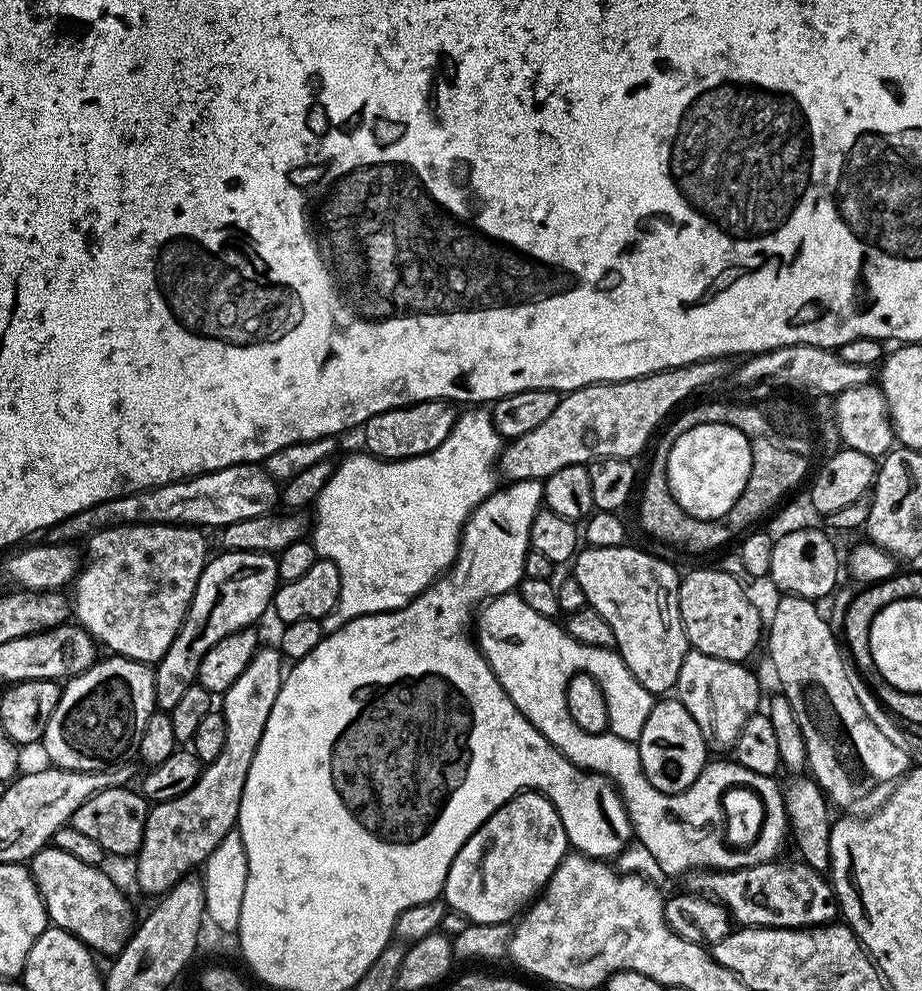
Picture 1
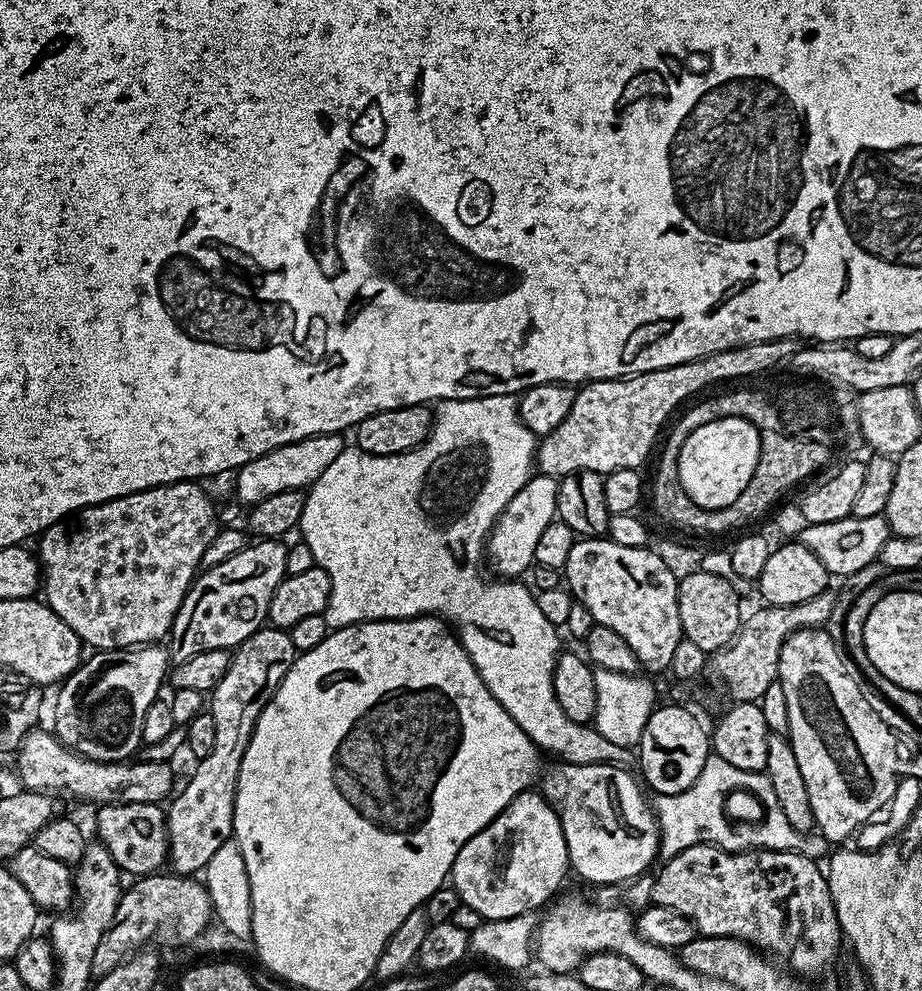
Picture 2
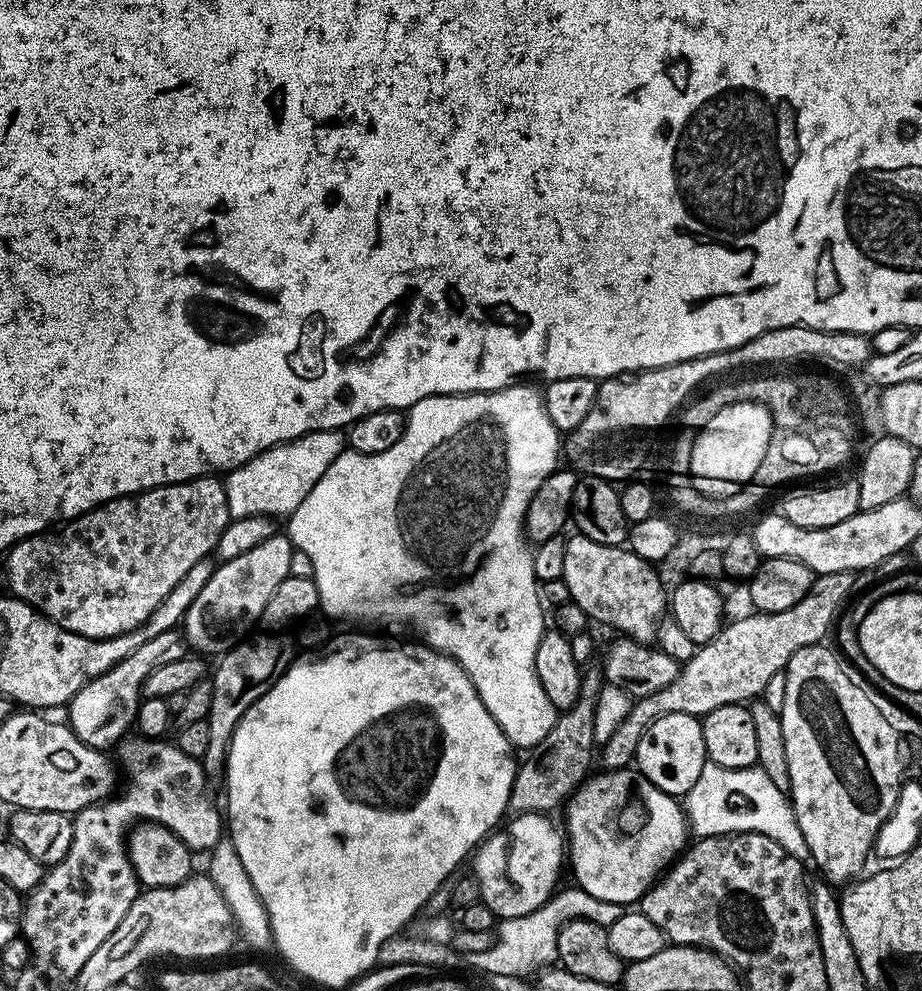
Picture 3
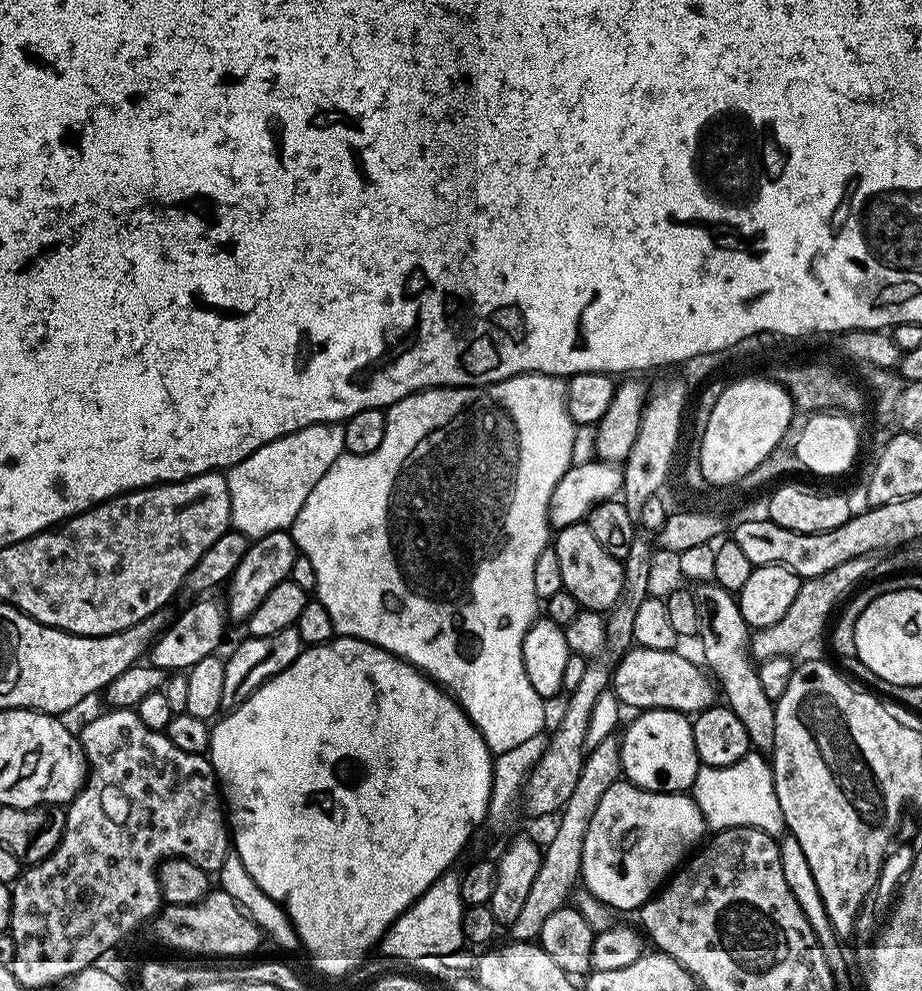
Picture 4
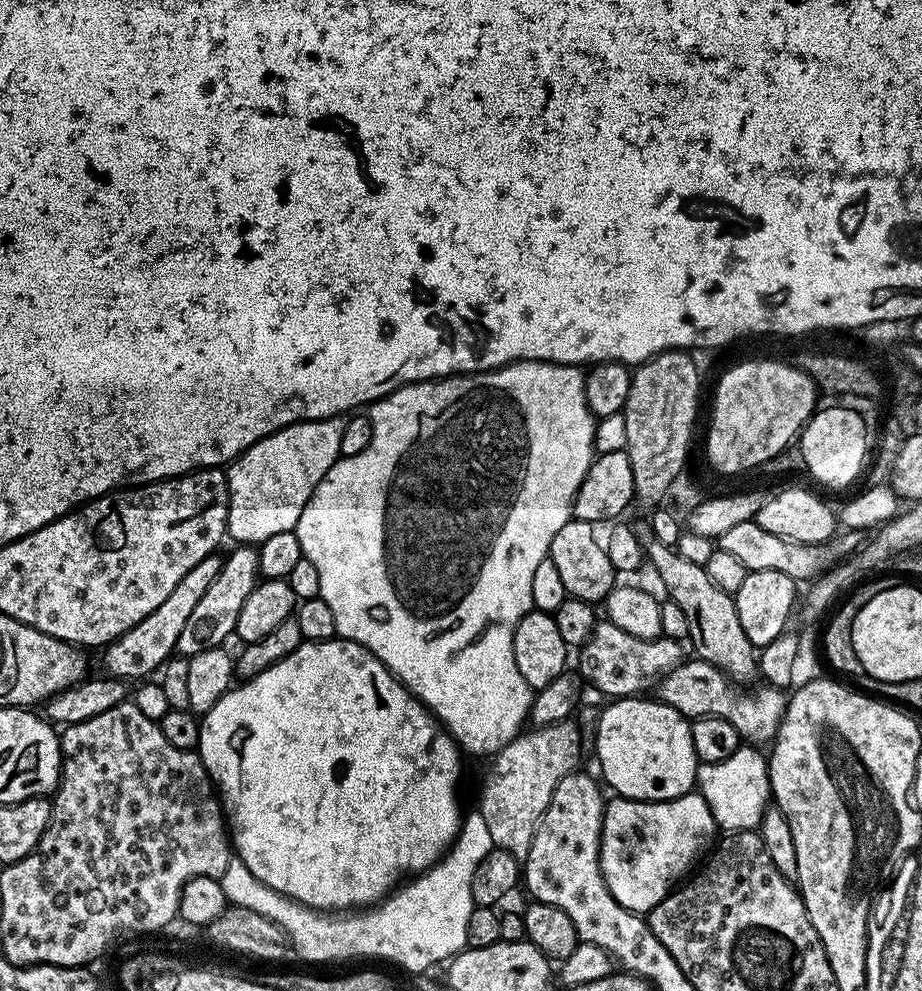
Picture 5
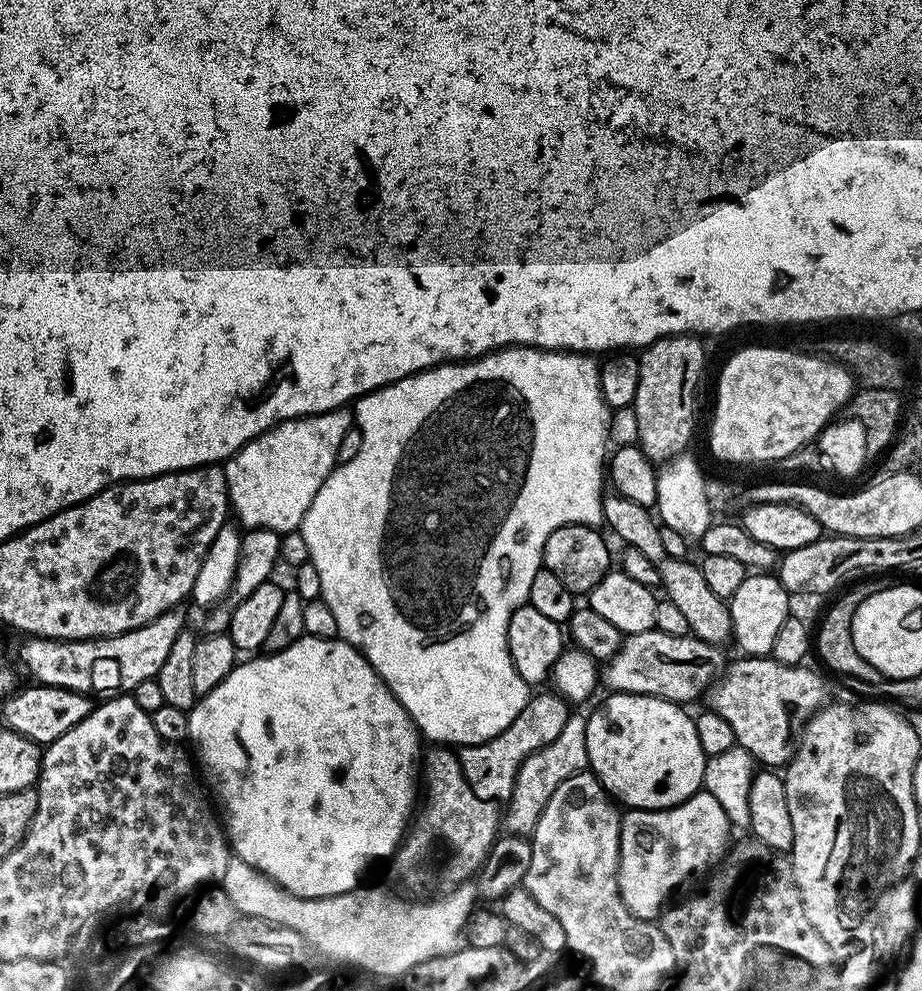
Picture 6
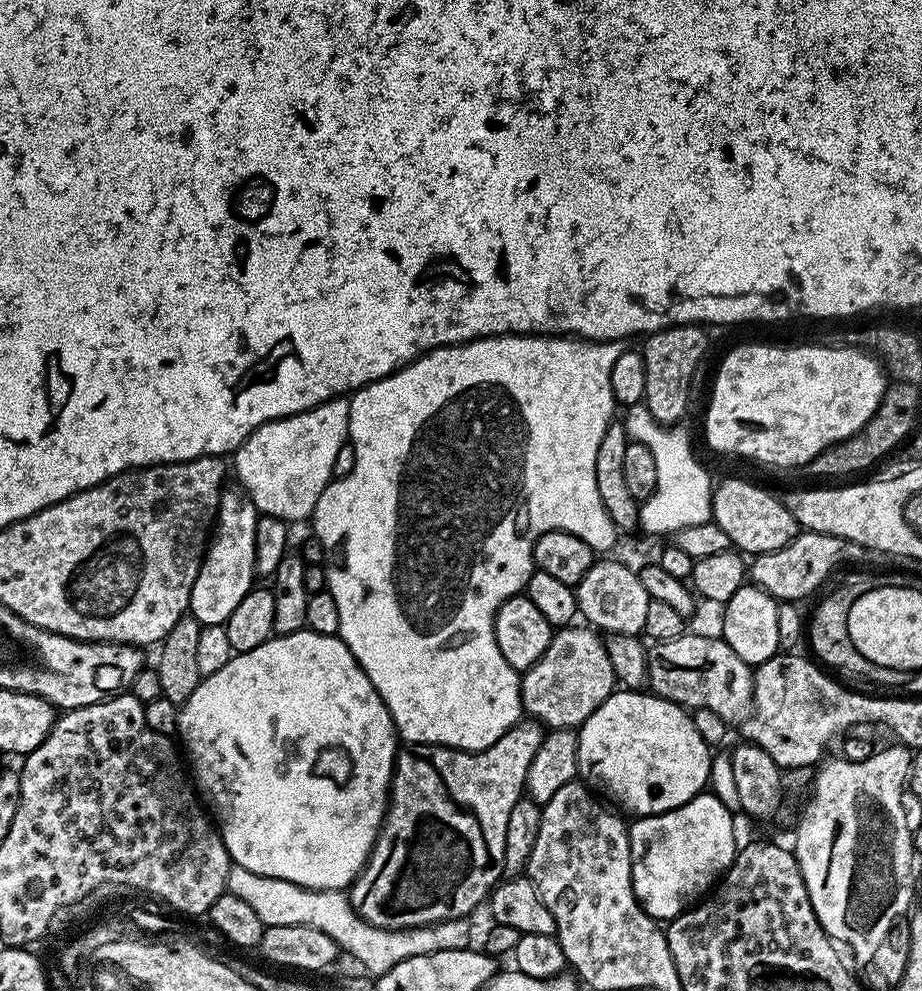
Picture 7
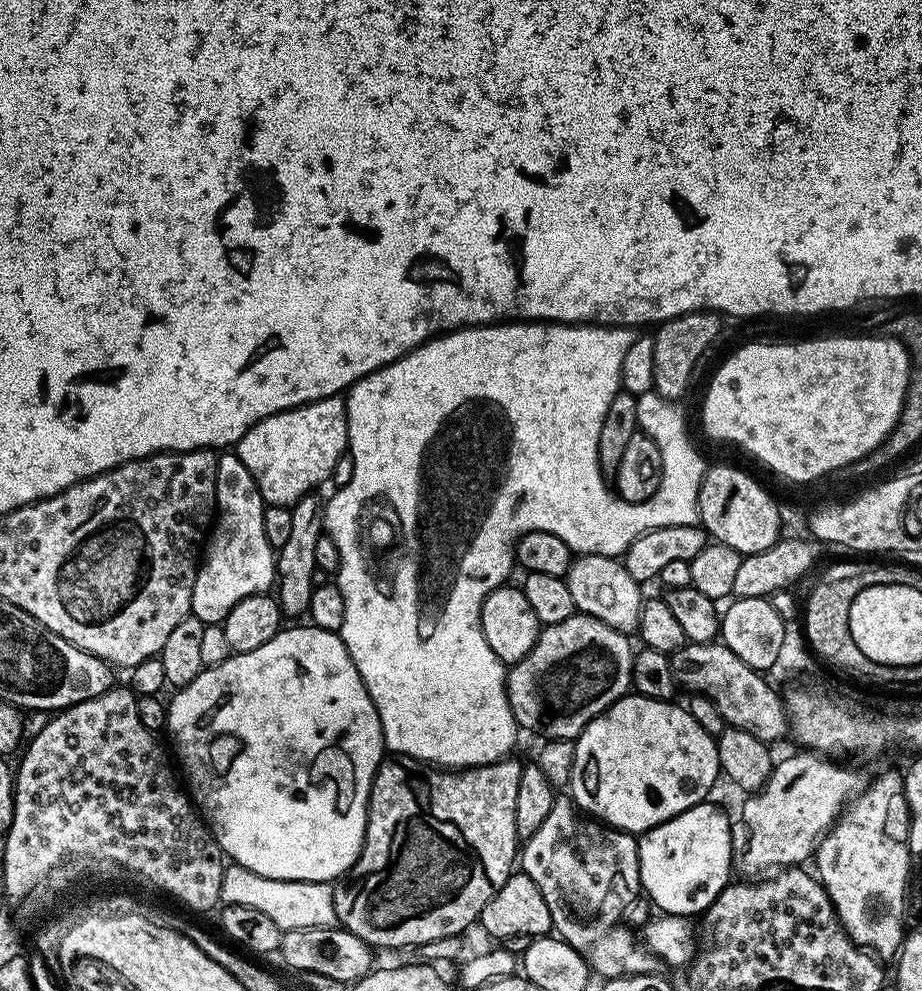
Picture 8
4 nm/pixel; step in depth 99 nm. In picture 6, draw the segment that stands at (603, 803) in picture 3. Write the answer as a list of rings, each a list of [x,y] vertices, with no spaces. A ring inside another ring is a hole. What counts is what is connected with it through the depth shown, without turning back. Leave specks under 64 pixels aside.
[[[703,790],[673,808],[625,811],[620,817],[618,886],[628,909],[638,918],[655,921],[673,899],[672,891],[682,887],[688,876],[707,873],[720,863],[730,847],[728,832],[726,810],[718,806],[714,794]]]

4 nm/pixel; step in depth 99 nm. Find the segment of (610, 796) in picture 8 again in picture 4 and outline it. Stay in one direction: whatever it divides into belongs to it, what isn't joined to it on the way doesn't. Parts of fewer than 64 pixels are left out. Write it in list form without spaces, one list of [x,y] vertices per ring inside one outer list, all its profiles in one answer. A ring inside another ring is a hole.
[[[672,708],[641,711],[623,729],[620,736],[620,770],[623,779],[651,792],[687,793],[697,783],[702,767],[694,750],[692,720]]]

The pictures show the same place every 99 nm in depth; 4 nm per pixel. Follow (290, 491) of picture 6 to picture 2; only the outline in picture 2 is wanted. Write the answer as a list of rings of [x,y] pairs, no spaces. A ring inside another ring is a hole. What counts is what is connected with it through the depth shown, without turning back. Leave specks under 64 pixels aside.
[[[327,432],[321,436],[308,436],[305,440],[290,442],[281,448],[270,450],[250,462],[246,462],[235,473],[236,496],[251,506],[270,498],[270,494],[282,494],[282,490],[307,490],[315,480],[342,454],[346,447],[345,437],[339,432]]]

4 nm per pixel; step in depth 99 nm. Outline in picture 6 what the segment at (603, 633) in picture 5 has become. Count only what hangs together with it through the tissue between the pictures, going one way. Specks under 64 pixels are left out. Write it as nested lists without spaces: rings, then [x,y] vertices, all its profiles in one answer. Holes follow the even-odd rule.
[[[651,628],[645,632],[627,633],[620,641],[620,648],[611,658],[603,661],[602,684],[608,687],[609,693],[632,692],[636,696],[657,696],[663,700],[670,700],[674,704],[688,706],[691,700],[696,700],[705,695],[708,689],[716,683],[726,659],[719,647],[715,644],[702,642],[694,635],[675,636],[674,634],[662,634],[657,628]]]

